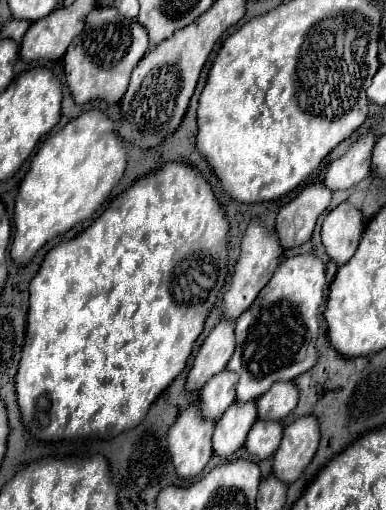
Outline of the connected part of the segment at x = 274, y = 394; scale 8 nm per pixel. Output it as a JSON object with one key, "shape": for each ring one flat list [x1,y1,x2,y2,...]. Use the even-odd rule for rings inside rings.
{"shape":[[277,382,267,394,257,398,257,412,263,420,283,420,293,412,299,400,299,390,293,382]]}

